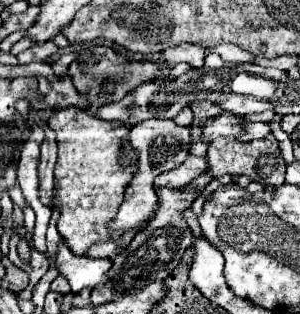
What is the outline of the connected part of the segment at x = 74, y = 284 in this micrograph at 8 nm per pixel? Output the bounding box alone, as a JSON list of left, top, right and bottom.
[50,243,112,293]

